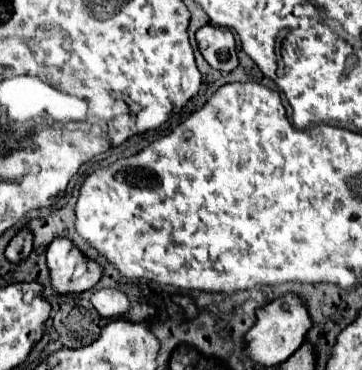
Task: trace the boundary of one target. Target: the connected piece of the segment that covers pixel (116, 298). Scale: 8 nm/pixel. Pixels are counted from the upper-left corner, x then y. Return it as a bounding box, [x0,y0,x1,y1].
[90,289,130,319]

